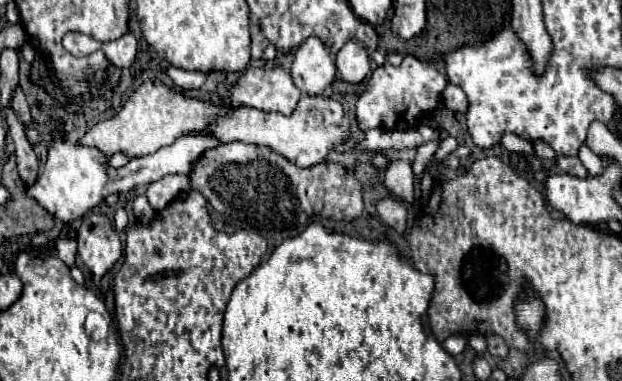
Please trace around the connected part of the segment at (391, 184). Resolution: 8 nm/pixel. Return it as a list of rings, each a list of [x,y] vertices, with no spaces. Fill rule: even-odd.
[[[394,160],[390,164],[390,168],[386,170],[384,188],[388,190],[390,196],[394,196],[406,204],[414,204],[414,176],[412,176],[410,162]]]

